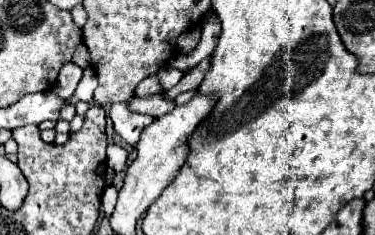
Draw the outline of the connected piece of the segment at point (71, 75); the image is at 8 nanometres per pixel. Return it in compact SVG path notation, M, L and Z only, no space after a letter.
M69 62L69 64L63 66L63 70L59 72L59 78L57 78L57 84L55 84L53 92L55 92L57 96L61 96L61 98L69 98L69 96L75 92L81 76L83 76L83 70L81 70L77 64Z

